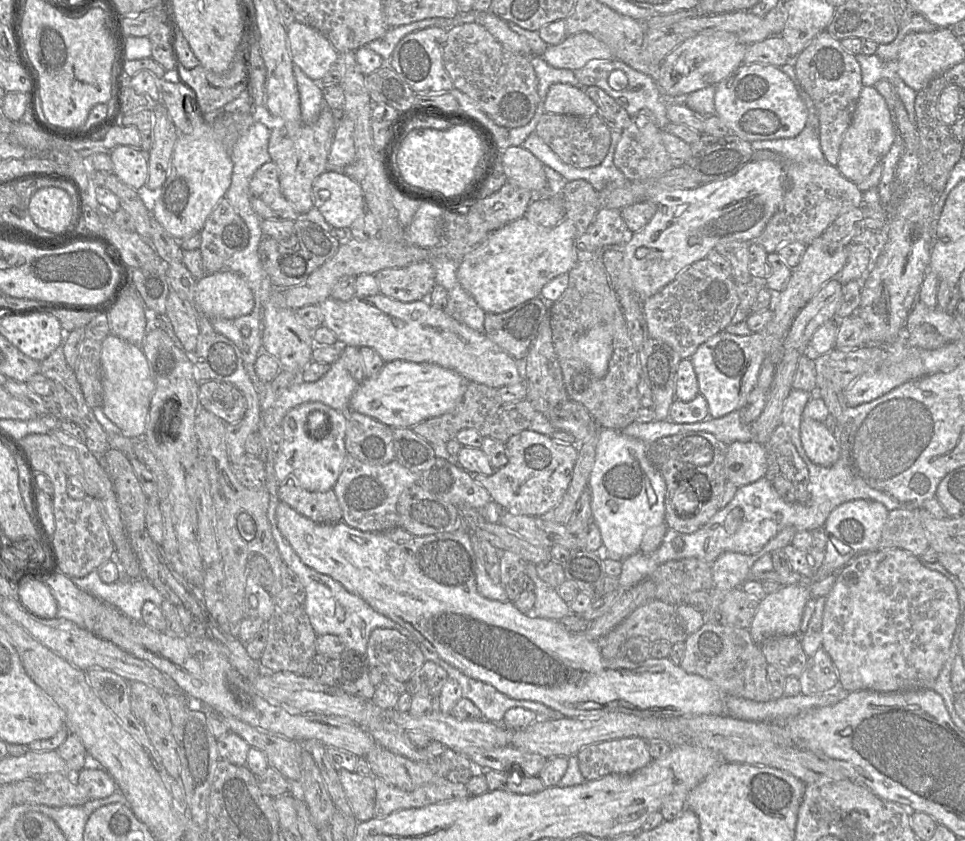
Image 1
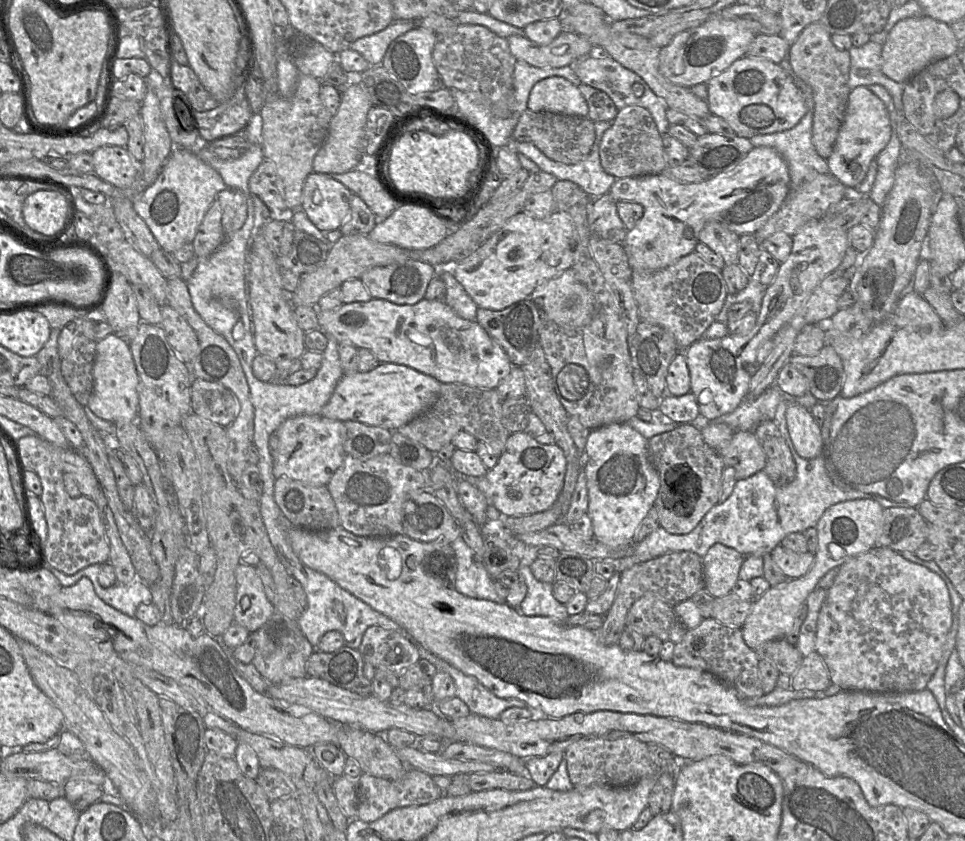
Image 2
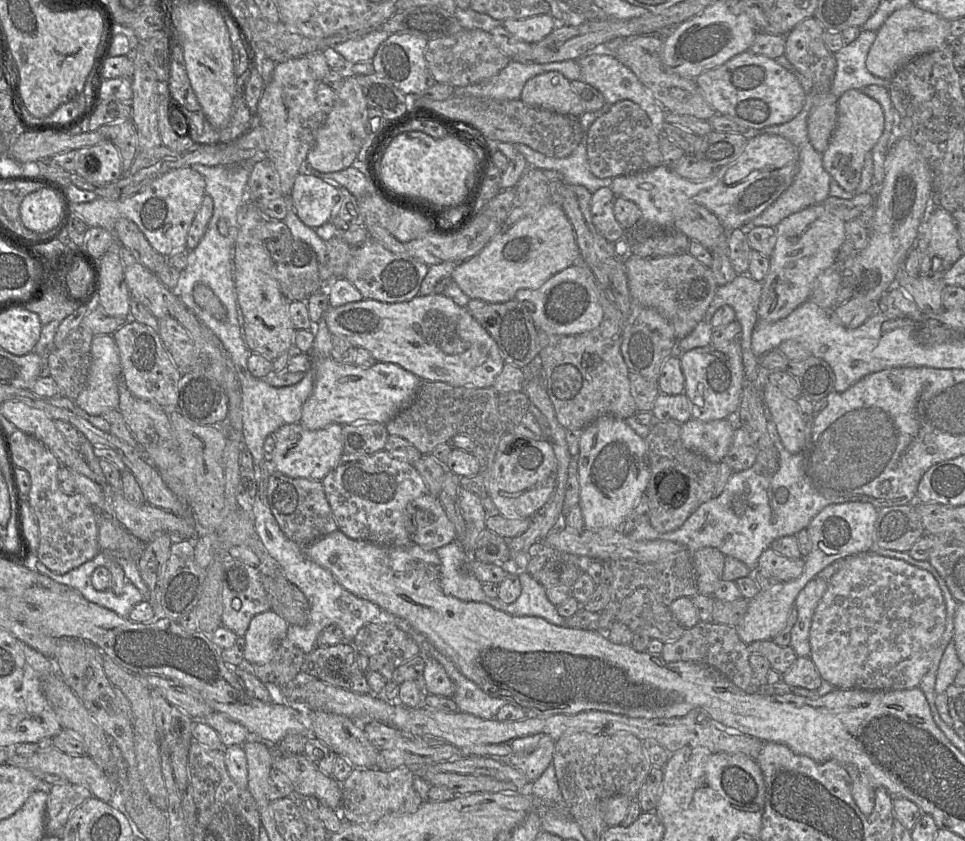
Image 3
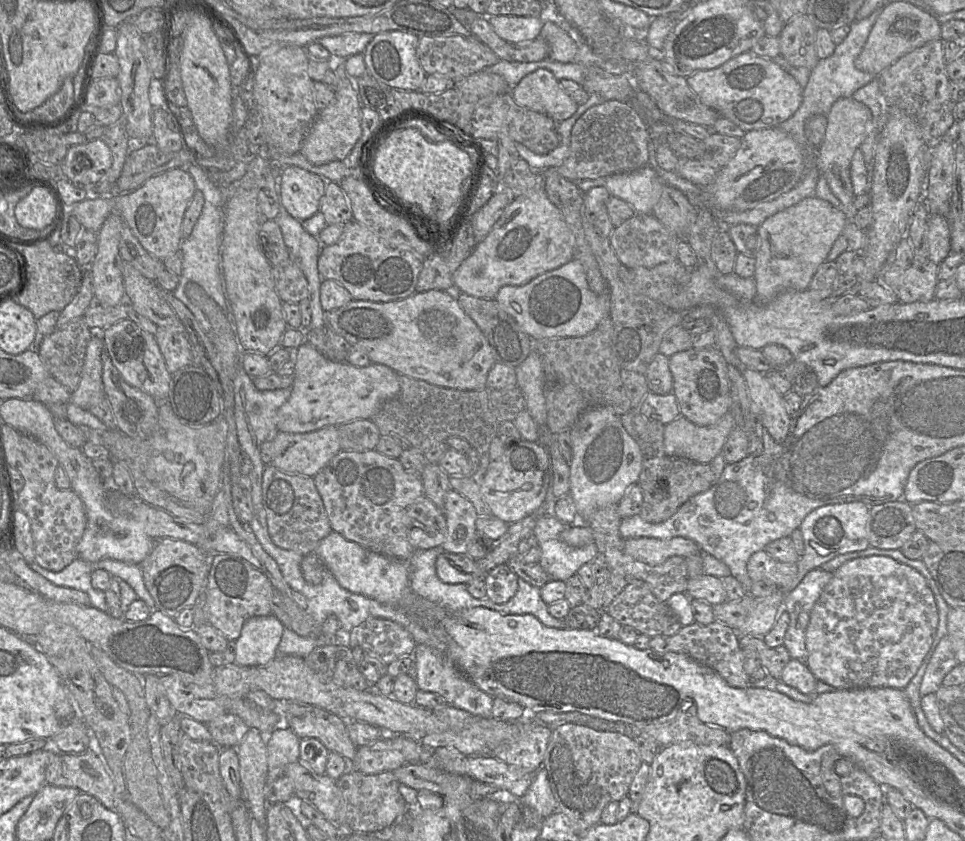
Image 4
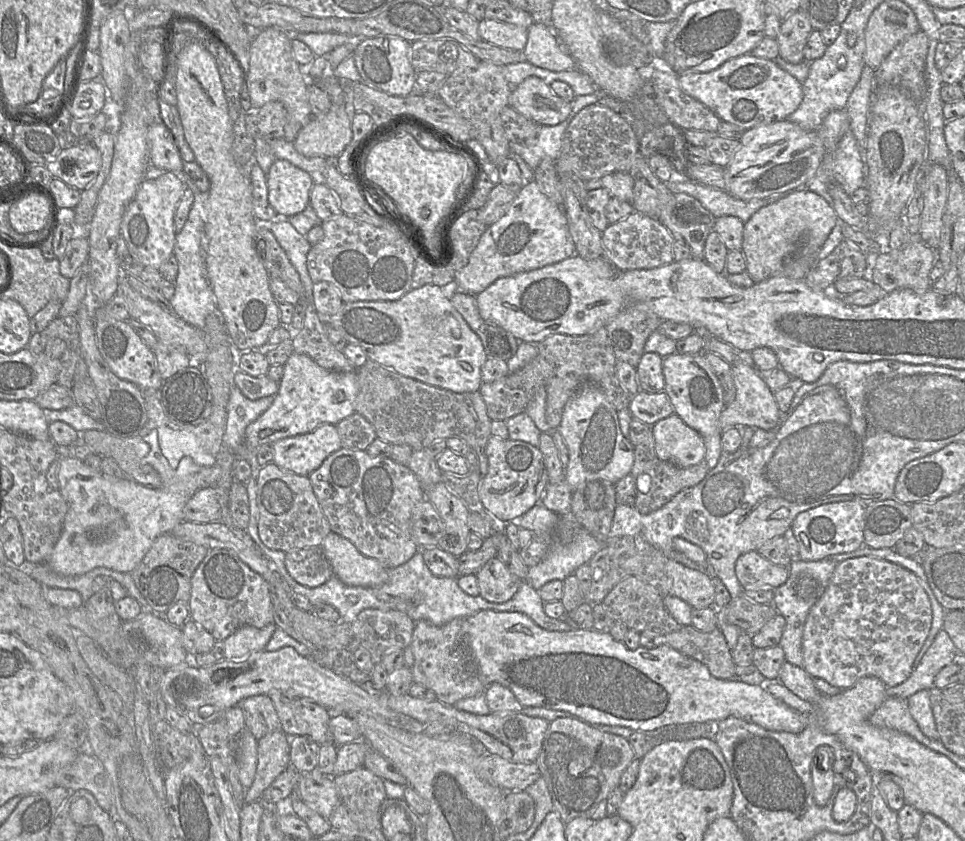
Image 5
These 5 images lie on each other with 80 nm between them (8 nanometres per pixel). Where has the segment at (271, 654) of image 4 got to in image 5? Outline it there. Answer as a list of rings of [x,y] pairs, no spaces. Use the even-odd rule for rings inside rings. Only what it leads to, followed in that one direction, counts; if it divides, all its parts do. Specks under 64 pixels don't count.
[[[272,623],[263,628],[245,625],[236,630],[223,640],[225,659],[243,659],[252,653],[265,650],[276,628]]]

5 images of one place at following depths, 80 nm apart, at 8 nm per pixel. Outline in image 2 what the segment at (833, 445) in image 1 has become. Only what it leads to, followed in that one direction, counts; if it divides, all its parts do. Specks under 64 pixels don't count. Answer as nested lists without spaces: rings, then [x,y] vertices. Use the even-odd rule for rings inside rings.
[[[794,399],[786,409],[787,429],[798,455],[812,459],[823,454],[822,429],[810,411]]]

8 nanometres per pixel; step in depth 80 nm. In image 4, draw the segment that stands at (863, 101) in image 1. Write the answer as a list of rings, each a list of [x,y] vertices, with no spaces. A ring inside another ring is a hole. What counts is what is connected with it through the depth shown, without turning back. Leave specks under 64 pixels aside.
[[[852,97],[840,98],[827,114],[827,127],[822,144],[814,155],[814,164],[818,167],[835,197],[840,201],[842,212],[848,220],[853,219],[857,210],[854,208],[854,192],[850,175],[853,155],[868,135],[872,132],[872,112],[863,103]]]

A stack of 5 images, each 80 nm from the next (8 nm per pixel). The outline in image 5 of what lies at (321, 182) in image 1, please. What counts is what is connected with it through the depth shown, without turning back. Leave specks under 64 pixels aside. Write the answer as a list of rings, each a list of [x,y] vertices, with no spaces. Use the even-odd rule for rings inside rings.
[[[276,159],[266,174],[268,202],[276,213],[291,217],[309,205],[313,177],[286,160]]]

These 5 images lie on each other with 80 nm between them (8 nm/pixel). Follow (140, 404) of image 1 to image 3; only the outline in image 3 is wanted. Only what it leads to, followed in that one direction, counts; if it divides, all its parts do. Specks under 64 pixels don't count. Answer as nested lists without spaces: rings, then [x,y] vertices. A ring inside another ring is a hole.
[[[93,336],[87,383],[74,403],[90,415],[101,416],[118,408],[121,383],[119,352],[113,336]]]

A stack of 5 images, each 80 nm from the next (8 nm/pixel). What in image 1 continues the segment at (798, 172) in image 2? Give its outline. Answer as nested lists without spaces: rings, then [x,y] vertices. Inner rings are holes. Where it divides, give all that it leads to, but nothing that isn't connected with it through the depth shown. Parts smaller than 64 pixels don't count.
[[[807,124],[802,132],[793,138],[779,138],[752,141],[754,151],[769,150],[776,152],[783,160],[825,163],[818,132]]]

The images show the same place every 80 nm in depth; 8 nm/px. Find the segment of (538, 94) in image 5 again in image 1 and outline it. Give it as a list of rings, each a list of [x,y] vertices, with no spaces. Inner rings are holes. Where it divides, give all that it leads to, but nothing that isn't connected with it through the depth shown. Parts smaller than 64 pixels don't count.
[[[555,83],[549,87],[546,95],[542,98],[541,111],[592,116],[597,113],[597,105],[583,88],[577,88],[567,83]]]

